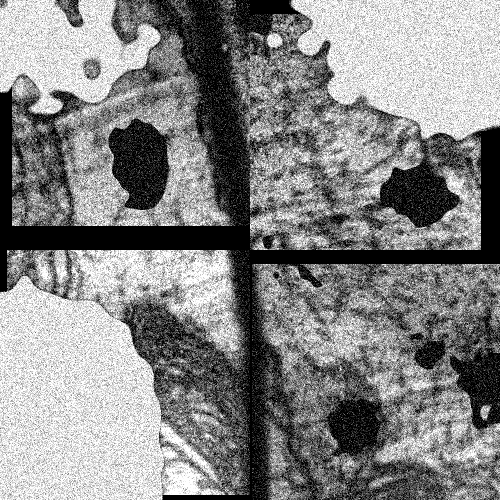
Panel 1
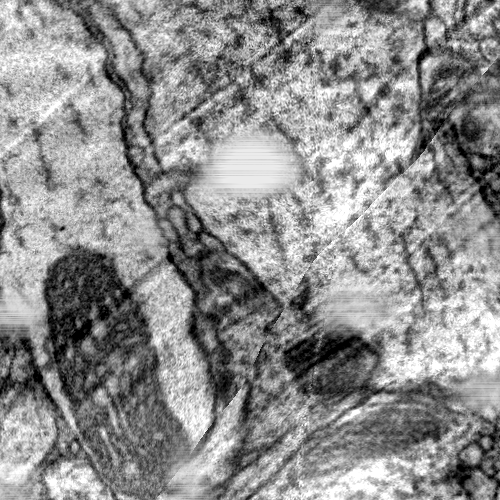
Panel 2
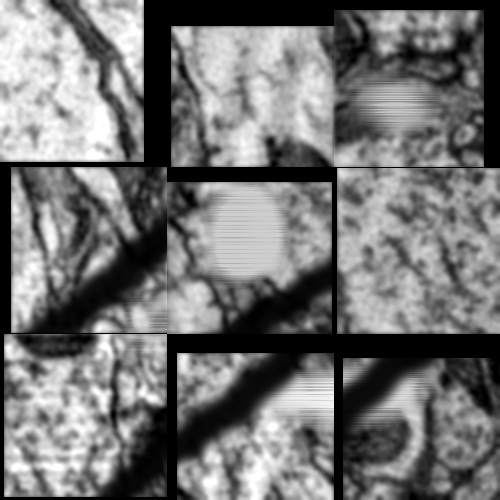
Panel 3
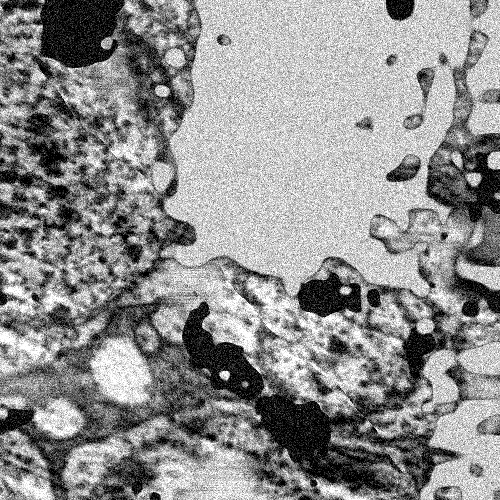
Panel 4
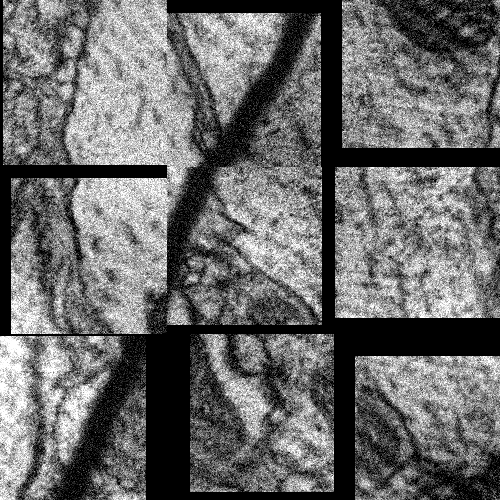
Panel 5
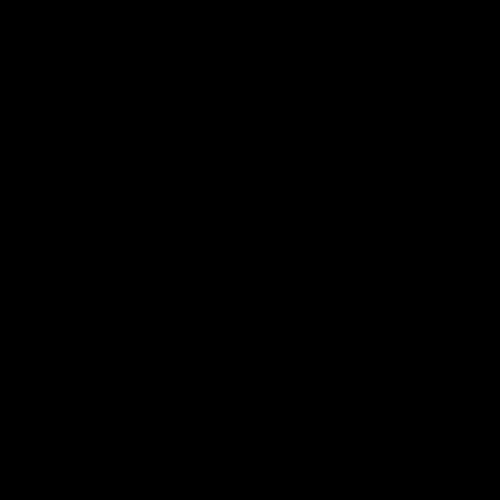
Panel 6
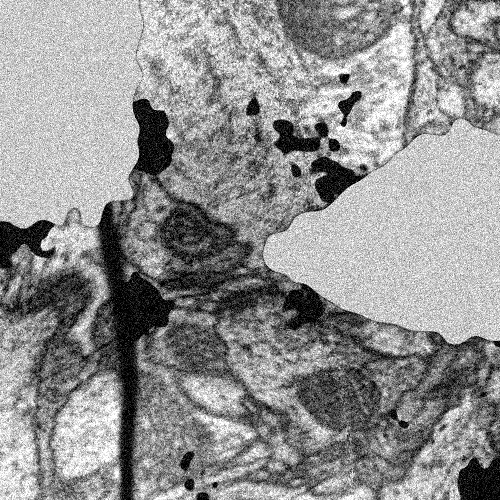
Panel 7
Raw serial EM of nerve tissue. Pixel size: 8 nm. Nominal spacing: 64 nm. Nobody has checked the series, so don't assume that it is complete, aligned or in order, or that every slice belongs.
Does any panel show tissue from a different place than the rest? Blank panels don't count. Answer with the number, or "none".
4

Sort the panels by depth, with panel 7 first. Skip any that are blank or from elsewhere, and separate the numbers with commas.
7, 5, 3, 2, 1

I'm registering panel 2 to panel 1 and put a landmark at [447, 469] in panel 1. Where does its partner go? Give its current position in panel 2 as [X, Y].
[444, 400]

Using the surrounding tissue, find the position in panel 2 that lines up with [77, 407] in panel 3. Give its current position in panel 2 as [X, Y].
[387, 65]

